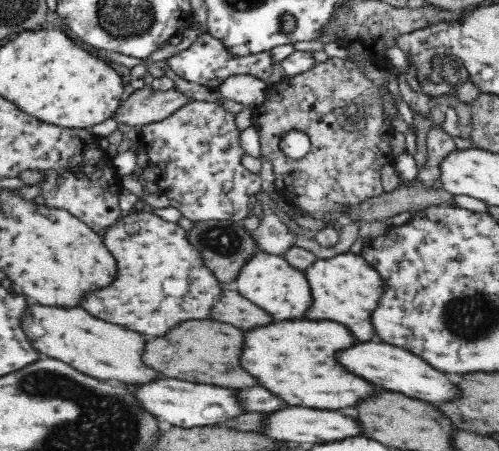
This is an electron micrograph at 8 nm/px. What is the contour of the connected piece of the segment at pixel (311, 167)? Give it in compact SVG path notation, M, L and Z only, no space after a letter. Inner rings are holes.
M328 58L305 74L284 75L275 80L267 100L253 107L252 112L260 140L259 158L271 162L276 194L309 211L326 226L341 219L339 208L381 195L381 170L392 163L393 157L385 142L394 134L385 124L381 92L354 61L341 58ZM289 129L299 129L310 136L311 152L302 160L293 161L280 151L279 141Z

